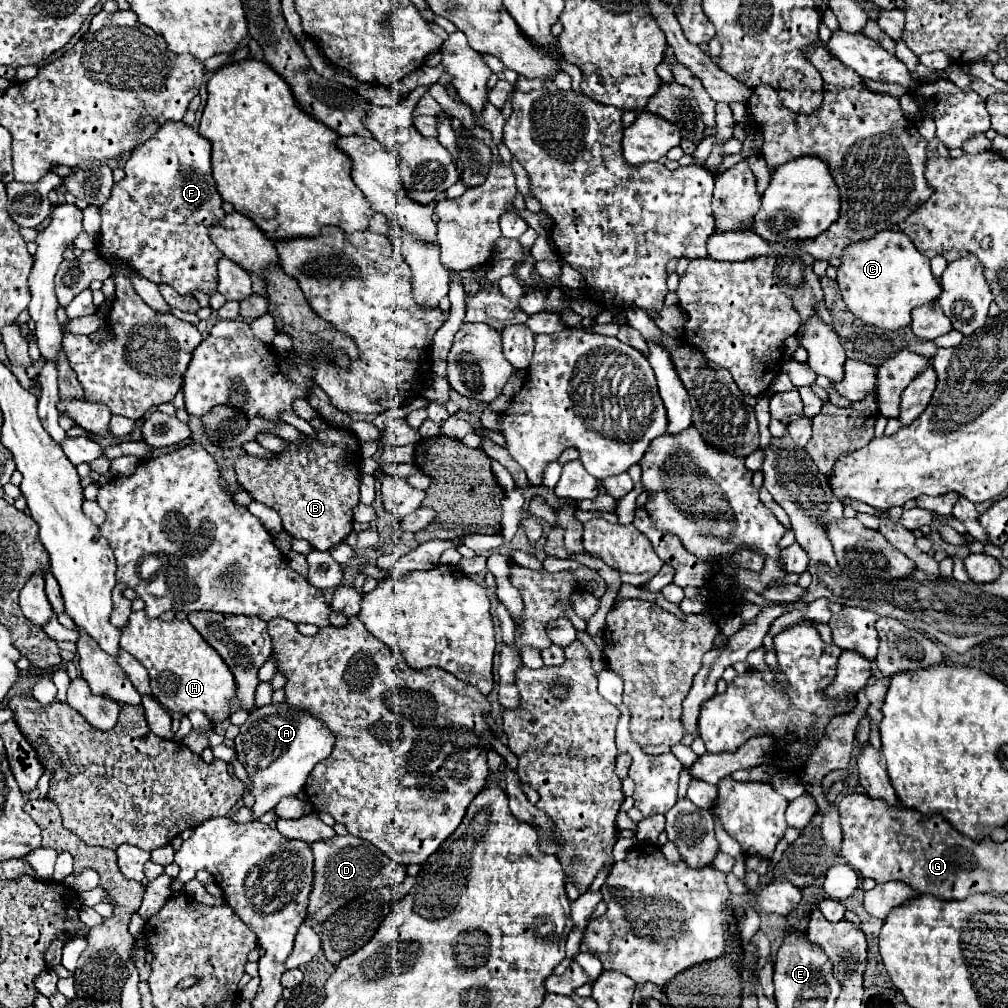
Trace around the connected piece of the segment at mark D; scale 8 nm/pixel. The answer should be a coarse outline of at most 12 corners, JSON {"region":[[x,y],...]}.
{"region":[[352,834],[312,844],[308,918],[398,886],[404,864]]}

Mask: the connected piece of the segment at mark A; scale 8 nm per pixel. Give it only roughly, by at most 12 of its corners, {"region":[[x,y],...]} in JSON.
{"region":[[286,704],[252,710],[234,748],[254,814],[296,796],[334,736]]}

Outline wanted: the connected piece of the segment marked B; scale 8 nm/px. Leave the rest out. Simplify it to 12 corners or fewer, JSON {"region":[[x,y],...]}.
{"region":[[318,438],[276,460],[240,456],[236,476],[316,550],[352,532],[360,444]]}

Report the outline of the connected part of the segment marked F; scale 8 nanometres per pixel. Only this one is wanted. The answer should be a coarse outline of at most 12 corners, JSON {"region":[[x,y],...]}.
{"region":[[182,122],[136,148],[96,249],[214,294],[226,212]]}

